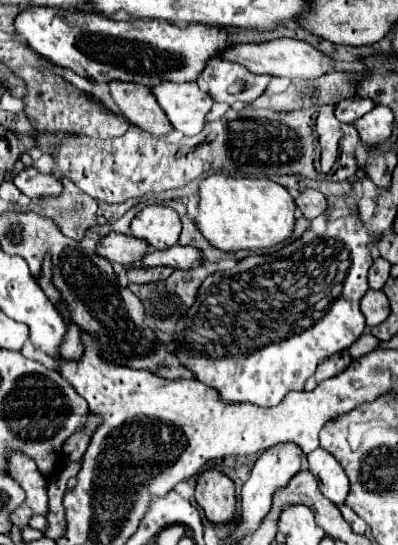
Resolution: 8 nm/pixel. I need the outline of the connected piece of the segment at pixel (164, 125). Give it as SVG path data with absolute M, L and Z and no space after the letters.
M109 83L111 97L121 109L123 117L133 123L135 127L161 137L173 131L167 115L159 107L155 95L151 95L149 87L135 85L135 83Z

